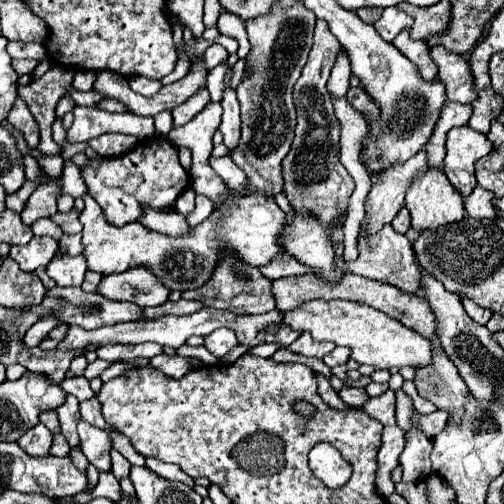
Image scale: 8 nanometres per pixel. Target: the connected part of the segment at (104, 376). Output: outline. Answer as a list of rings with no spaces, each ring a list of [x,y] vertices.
[[[113,363],[113,365],[109,365],[109,367],[101,373],[101,381],[103,381],[103,383],[105,383],[105,381],[111,381],[111,379],[123,375],[125,371],[133,371],[133,369],[135,369],[135,367],[129,365],[129,363]]]

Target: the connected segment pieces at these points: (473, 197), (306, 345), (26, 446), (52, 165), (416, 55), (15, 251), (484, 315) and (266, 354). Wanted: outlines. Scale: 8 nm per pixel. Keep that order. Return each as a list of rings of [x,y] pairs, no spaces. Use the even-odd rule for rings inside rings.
[[[475,187],[473,193],[465,199],[465,211],[469,217],[479,217],[479,219],[495,219],[497,213],[493,209],[493,193],[483,189],[483,187]]]
[[[301,333],[301,337],[295,343],[291,343],[291,347],[289,347],[289,351],[305,355],[305,357],[323,357],[333,349],[335,349],[335,343],[329,343],[329,341],[317,343],[311,339],[311,335],[305,335],[305,333]]]
[[[39,423],[39,425],[31,427],[25,435],[21,435],[17,445],[31,457],[49,457],[51,439],[53,439],[51,431]]]
[[[41,157],[39,165],[47,171],[49,177],[59,177],[63,169],[63,157]]]
[[[403,29],[391,43],[417,67],[423,81],[437,77],[437,67],[431,67],[427,43],[425,41],[413,41],[409,37],[409,29]]]
[[[33,237],[27,245],[13,245],[9,257],[15,259],[23,271],[35,271],[53,259],[55,249],[57,241],[53,237]]]
[[[461,299],[461,303],[463,303],[463,307],[465,307],[465,311],[467,311],[467,315],[473,319],[473,321],[477,321],[479,325],[485,325],[489,319],[491,319],[491,311],[489,309],[485,309],[485,307],[481,307],[481,305],[477,305],[475,301],[471,301],[471,299]]]
[[[269,343],[269,344],[261,344],[261,345],[257,345],[253,348],[250,348],[246,354],[254,354],[257,355],[259,357],[263,357],[263,358],[271,358],[272,355],[281,347],[279,347],[279,345],[275,344],[275,343]]]

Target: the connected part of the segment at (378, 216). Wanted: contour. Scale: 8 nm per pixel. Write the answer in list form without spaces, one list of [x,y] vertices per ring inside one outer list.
[[[419,151],[415,157],[411,157],[405,163],[397,163],[393,169],[389,169],[389,179],[377,187],[377,191],[369,191],[367,195],[367,221],[365,233],[379,231],[385,223],[391,223],[397,211],[403,207],[405,193],[411,187],[413,179],[425,175],[427,171],[427,151]]]

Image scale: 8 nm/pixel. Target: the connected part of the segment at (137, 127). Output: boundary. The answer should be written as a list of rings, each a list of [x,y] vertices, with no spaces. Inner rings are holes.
[[[75,107],[75,121],[67,129],[69,143],[85,143],[103,133],[127,133],[141,141],[153,137],[153,119],[137,119],[129,113],[107,113],[97,107]]]

